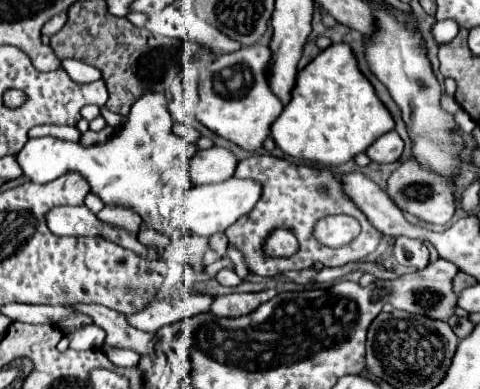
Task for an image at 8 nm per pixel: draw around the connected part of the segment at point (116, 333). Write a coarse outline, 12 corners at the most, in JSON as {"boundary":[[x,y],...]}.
{"boundary":[[68,305],[106,331],[106,343],[152,353],[154,335],[100,305]]}

